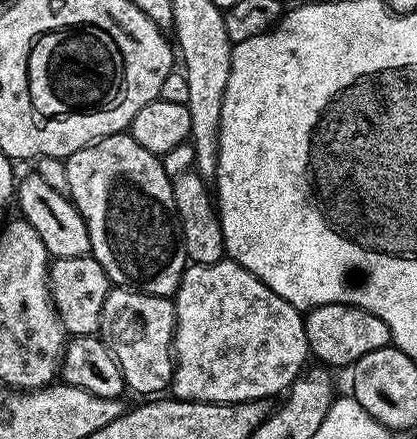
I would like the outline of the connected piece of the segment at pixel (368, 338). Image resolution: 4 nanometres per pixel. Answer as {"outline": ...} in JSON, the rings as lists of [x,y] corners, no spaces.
{"outline":[[[328,303],[312,308],[305,315],[305,328],[310,356],[329,369],[352,368],[359,357],[367,357],[367,353],[375,353],[375,349],[383,349],[391,343],[387,325],[383,325],[383,321],[375,317],[375,313],[353,307],[350,303]]]}

